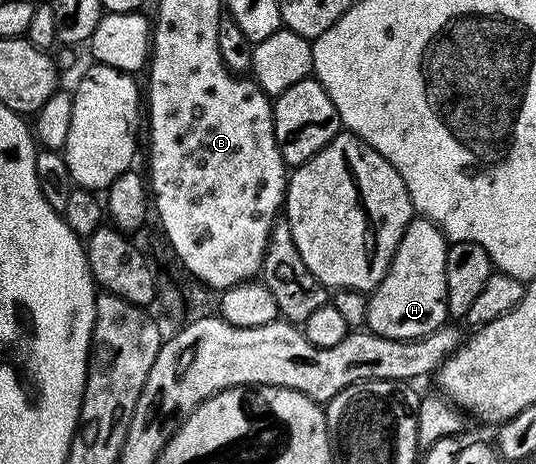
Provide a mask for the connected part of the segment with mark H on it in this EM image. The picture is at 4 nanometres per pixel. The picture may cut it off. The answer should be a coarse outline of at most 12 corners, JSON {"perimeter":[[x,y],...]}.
{"perimeter":[[414,217],[367,296],[367,330],[421,339],[449,322],[449,240]]}

